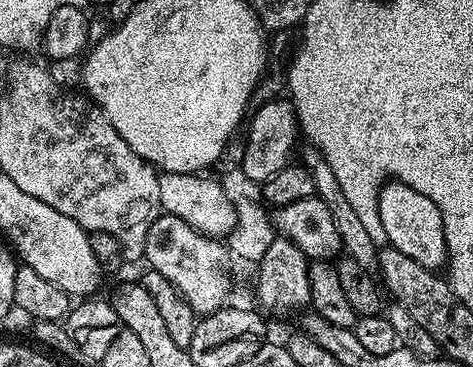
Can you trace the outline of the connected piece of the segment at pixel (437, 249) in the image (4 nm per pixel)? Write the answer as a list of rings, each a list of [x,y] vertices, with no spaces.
[[[390,181],[381,188],[378,199],[378,219],[390,238],[389,246],[393,250],[412,257],[420,265],[431,269],[447,262],[446,238],[440,209],[422,191],[412,189],[407,183]]]

